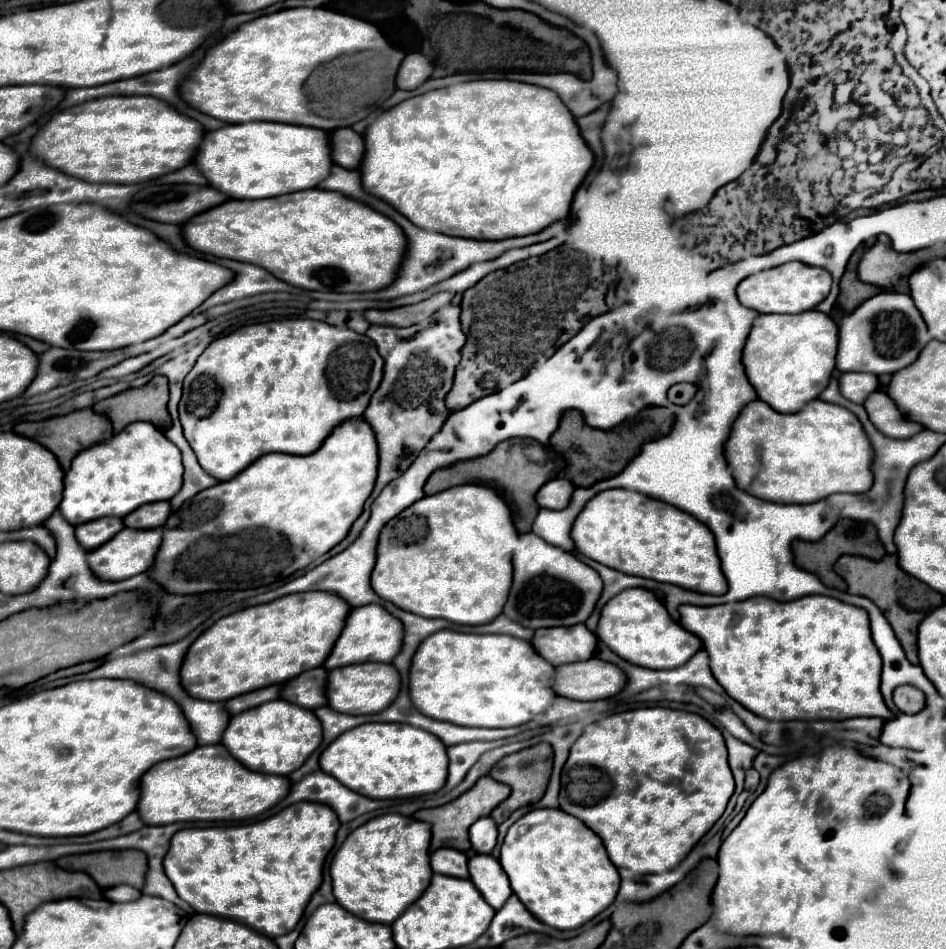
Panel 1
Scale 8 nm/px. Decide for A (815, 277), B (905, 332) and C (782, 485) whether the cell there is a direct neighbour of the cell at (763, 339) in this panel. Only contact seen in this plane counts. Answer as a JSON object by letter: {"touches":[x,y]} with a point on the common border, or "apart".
{"A":{"touches":[788,313]},"B":{"touches":[837,344]},"C":{"touches":[783,412]}}

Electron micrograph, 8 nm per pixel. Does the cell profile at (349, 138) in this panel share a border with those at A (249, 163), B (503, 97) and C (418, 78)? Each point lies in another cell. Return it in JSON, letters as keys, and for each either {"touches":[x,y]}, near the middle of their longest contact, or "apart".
{"A":{"touches":[333,148]},"B":{"touches":[365,151]},"C":"apart"}

